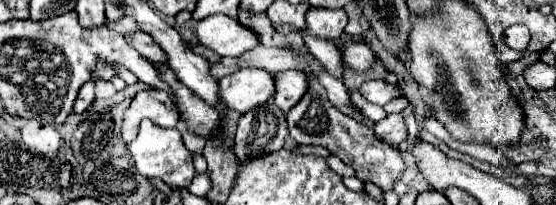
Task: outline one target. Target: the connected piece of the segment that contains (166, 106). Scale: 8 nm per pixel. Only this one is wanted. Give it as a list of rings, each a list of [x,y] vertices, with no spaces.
[[[165,90],[139,92],[123,116],[123,128],[121,128],[123,142],[127,144],[133,142],[139,130],[139,122],[143,118],[149,118],[153,124],[161,128],[173,128],[179,122],[177,108]]]

